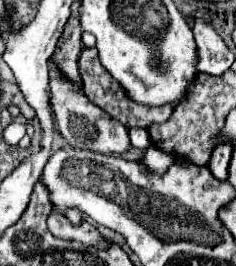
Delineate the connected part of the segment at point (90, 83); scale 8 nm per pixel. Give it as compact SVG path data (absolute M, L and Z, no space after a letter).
M82 48L80 60L80 76L82 76L82 90L84 96L94 102L98 108L102 108L106 114L110 114L114 120L122 122L128 128L140 126L140 128L148 128L152 124L162 124L168 120L168 116L172 114L172 106L160 106L160 108L148 108L148 106L138 106L136 102L128 102L126 94L122 94L122 88L118 86L118 82L114 82L114 78L110 78L110 74L104 70L104 66L98 62L98 50L96 48Z

